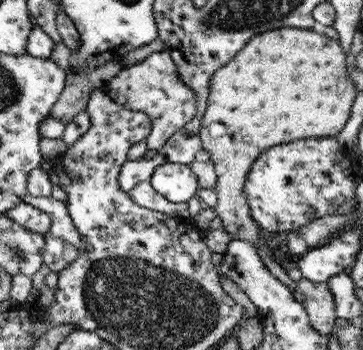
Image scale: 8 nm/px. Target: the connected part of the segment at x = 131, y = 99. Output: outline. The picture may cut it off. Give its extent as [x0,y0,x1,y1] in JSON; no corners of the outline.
[104,50,199,151]

